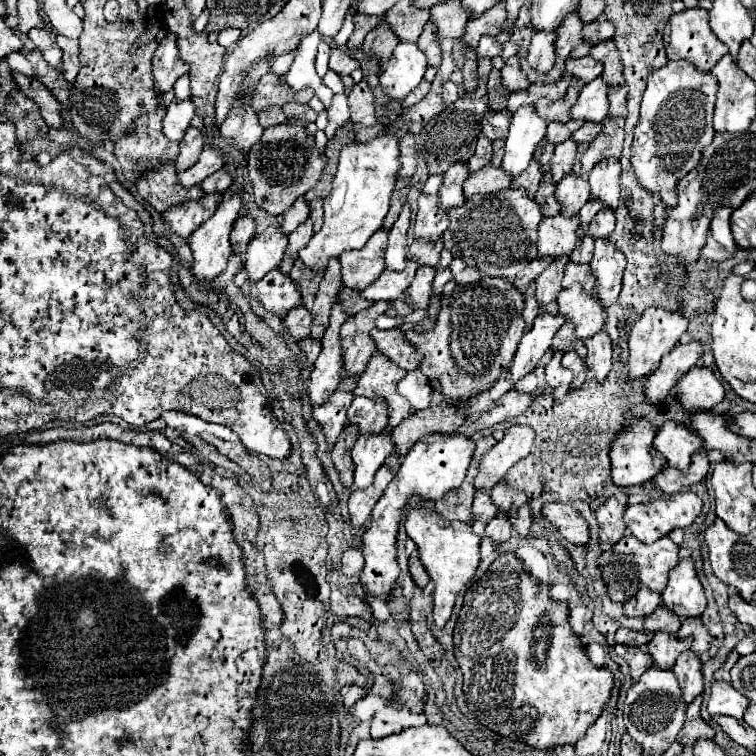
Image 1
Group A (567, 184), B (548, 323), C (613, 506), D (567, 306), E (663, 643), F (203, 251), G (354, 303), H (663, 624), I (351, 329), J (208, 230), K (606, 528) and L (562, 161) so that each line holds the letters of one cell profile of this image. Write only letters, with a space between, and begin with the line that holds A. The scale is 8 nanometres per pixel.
A
B
C K
D
E
F J
G
H
I
L

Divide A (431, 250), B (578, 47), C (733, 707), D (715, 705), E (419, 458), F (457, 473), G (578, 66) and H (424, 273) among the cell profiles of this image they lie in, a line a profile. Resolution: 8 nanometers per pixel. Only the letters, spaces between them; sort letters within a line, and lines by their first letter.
A
B
C D
E F
G
H

